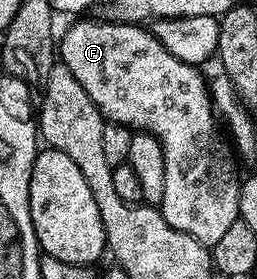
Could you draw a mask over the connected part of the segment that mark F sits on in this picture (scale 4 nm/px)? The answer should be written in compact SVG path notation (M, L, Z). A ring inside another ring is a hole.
M82 17L77 21L71 22L74 24L72 24L63 35L61 32L60 62L68 65L68 69L72 69L72 77L76 77L76 81L80 81L80 85L84 85L84 93L88 93L88 97L92 97L96 109L100 109L103 120L124 125L135 133L145 133L157 137L160 145L164 149L164 169L166 170L164 197L160 204L164 221L168 221L168 225L172 225L172 229L180 229L180 233L188 233L188 237L200 241L207 249L212 248L214 243L218 242L220 237L231 228L232 223L239 220L238 206L240 205L240 189L238 185L240 182L240 174L238 175L238 167L234 164L235 156L232 154L231 144L224 138L224 131L220 126L219 116L214 110L214 100L210 98L207 76L202 76L201 73L198 72L201 70L199 70L195 64L185 63L184 61L180 61L180 57L174 57L172 53L160 43L154 35L153 30L147 29L145 26L137 23L120 23L117 21L105 21L106 23L101 23L98 19L86 18L90 17Z

